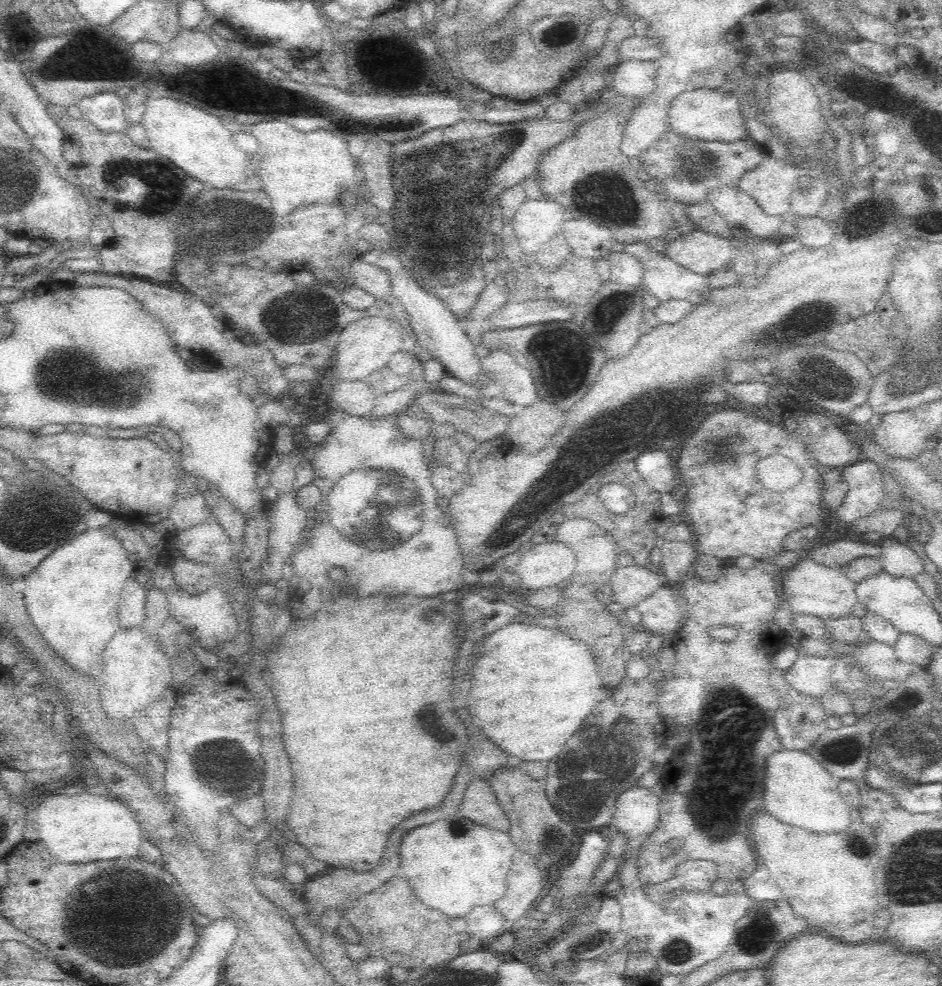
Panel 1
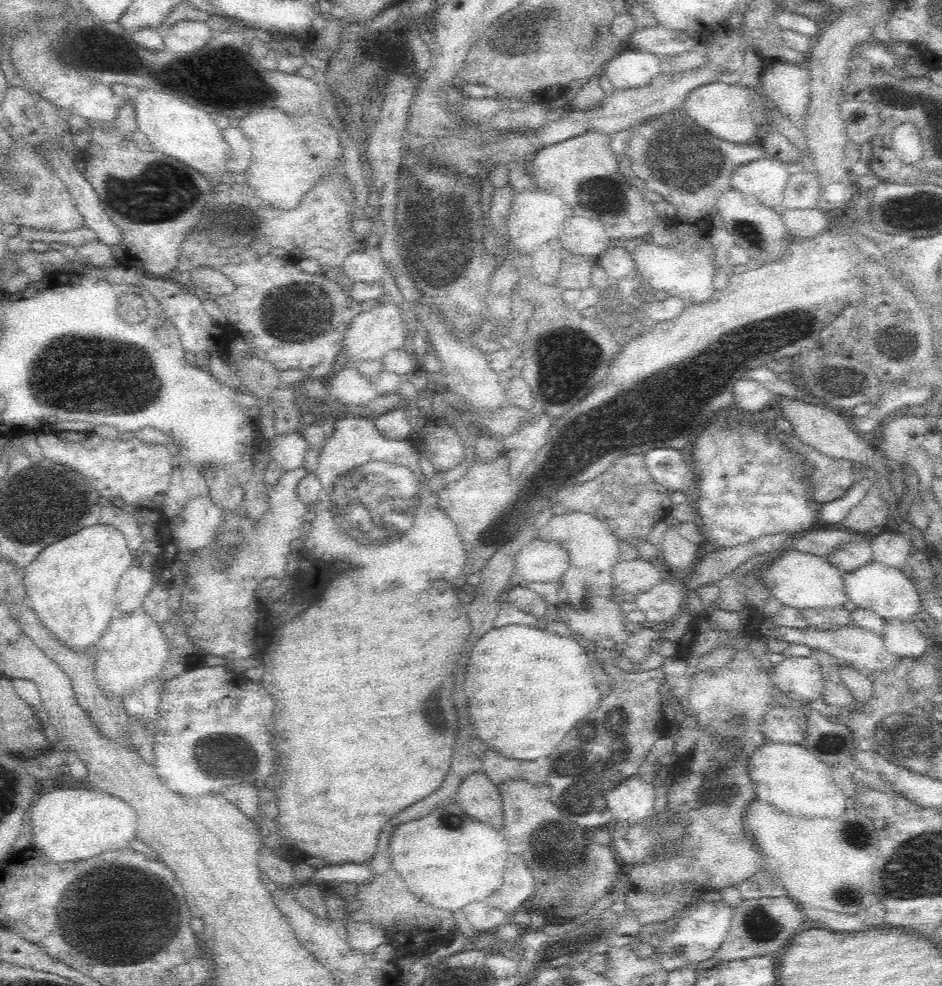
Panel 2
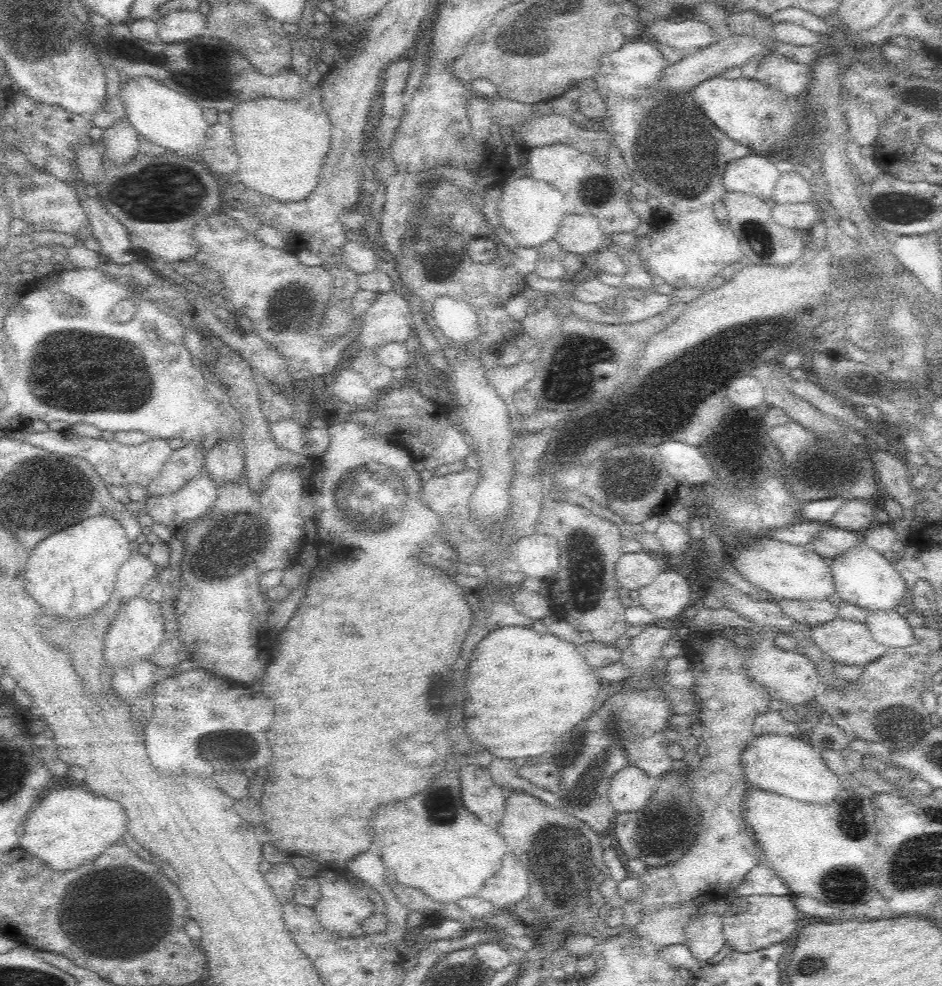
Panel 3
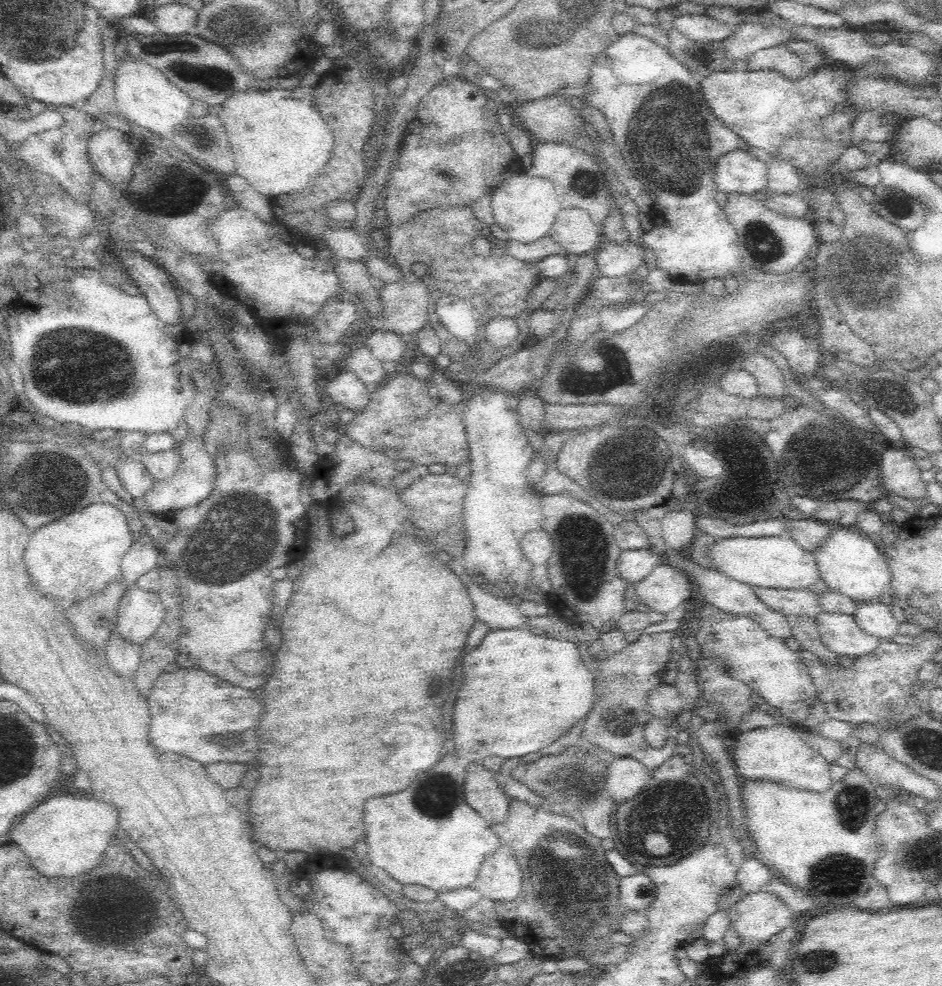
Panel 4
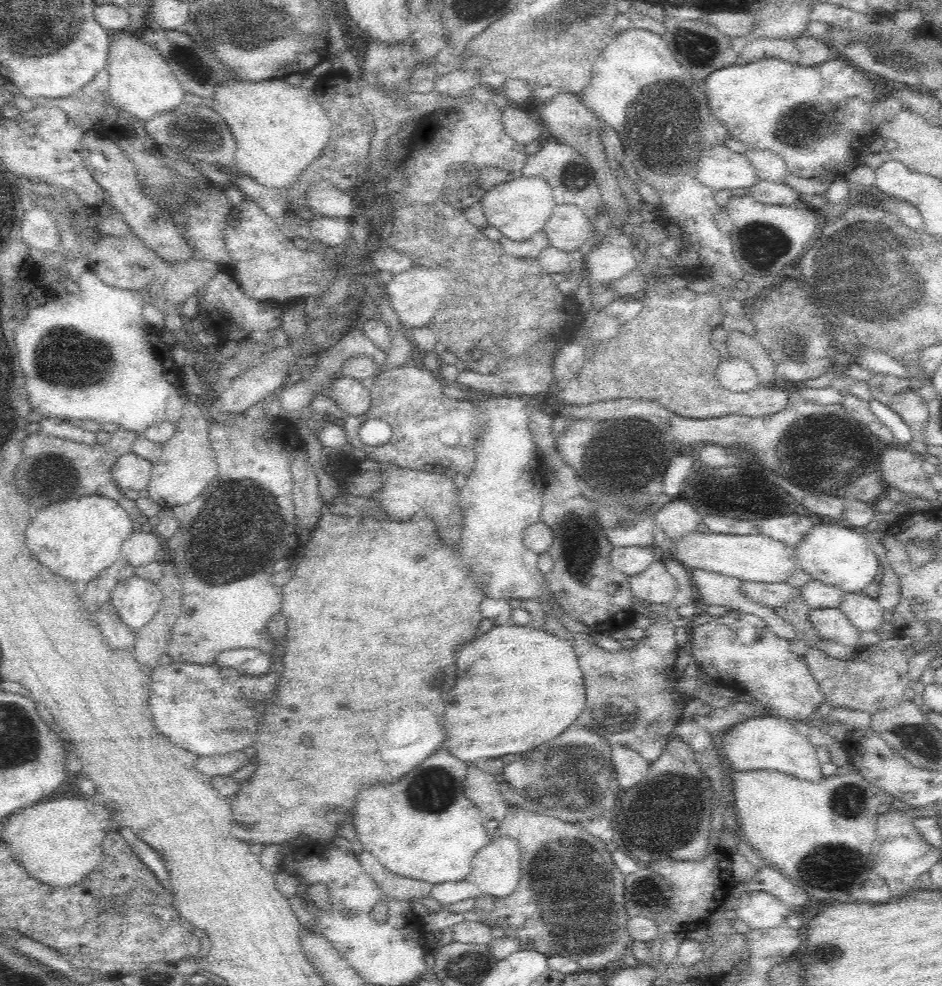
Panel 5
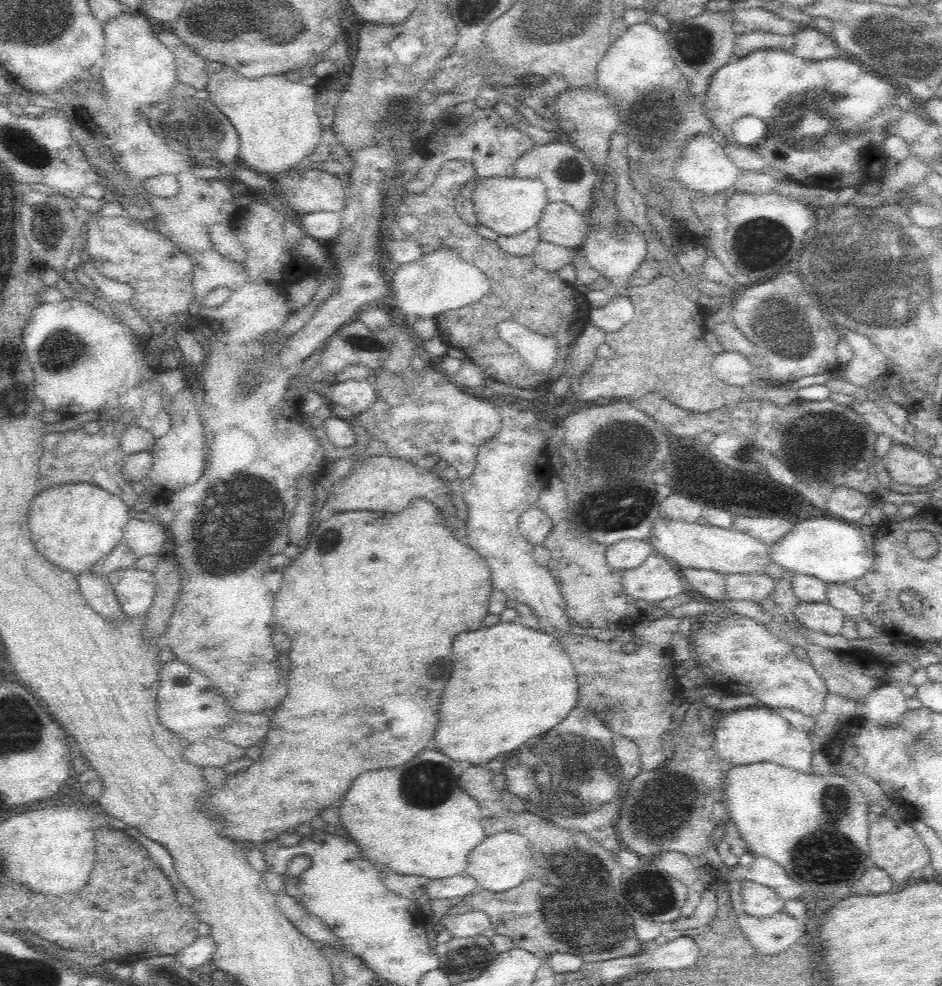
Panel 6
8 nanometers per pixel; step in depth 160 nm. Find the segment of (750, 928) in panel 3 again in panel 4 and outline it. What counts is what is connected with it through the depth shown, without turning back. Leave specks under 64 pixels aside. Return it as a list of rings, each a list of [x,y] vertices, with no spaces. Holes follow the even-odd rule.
[[[764,890],[745,894],[727,910],[730,929],[741,939],[740,950],[752,950],[754,941],[766,944],[789,927],[792,922],[792,912],[788,906],[775,894]]]

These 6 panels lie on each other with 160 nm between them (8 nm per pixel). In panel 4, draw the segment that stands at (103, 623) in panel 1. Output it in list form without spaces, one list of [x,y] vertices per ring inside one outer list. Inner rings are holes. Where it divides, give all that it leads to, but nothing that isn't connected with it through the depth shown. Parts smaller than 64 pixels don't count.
[[[110,503],[90,504],[90,508],[84,510],[74,510],[42,528],[32,532],[32,538],[26,546],[24,562],[28,566],[30,578],[34,580],[36,588],[52,598],[72,598],[84,600],[98,591],[101,591],[108,583],[113,580],[123,580],[123,574],[120,574],[120,560],[126,554],[126,551],[132,546],[133,536],[128,526],[126,515],[116,506]]]

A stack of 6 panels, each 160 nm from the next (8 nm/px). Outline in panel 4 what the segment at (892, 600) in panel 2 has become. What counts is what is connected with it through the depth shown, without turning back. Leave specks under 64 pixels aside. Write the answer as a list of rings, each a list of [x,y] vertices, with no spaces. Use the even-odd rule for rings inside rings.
[[[836,527],[832,529],[814,553],[818,571],[822,577],[822,585],[856,602],[878,600],[880,596],[886,594],[885,590],[892,582],[892,570],[876,541],[864,536],[856,528]]]

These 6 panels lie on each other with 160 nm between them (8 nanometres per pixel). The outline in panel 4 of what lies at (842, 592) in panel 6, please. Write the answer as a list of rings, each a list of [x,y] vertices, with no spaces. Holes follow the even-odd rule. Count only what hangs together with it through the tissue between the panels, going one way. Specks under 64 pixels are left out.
[[[880,600],[859,603],[859,607],[853,614],[858,626],[870,636],[893,640],[898,636],[900,623],[896,621],[888,605]]]

